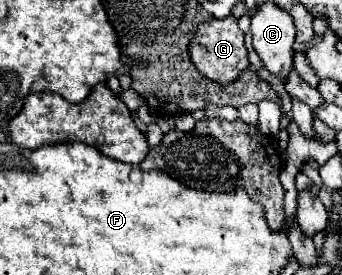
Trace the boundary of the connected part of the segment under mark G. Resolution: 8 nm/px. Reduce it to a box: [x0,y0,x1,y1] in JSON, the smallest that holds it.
[190,16,248,84]

